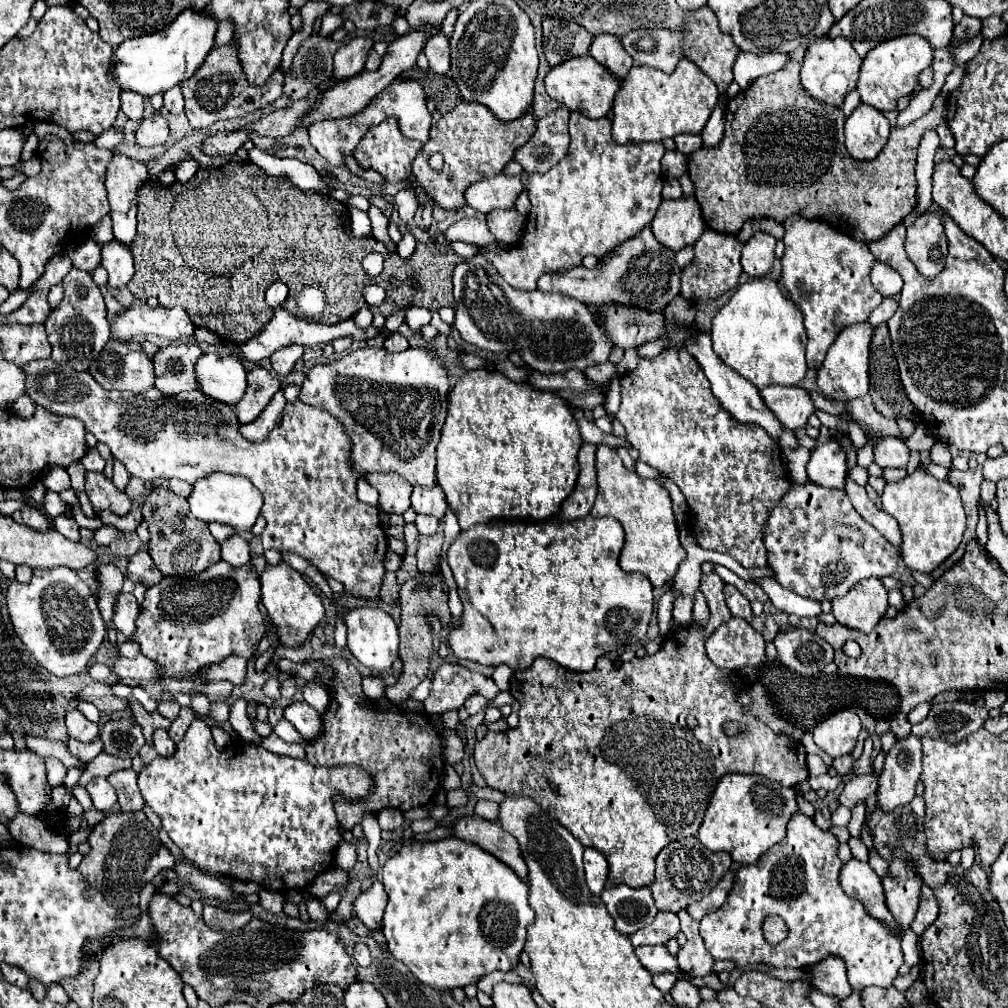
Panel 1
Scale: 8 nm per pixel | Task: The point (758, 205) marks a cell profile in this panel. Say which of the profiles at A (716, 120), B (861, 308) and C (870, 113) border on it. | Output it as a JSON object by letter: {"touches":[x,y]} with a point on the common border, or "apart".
{"A":{"touches":[722,133]},"B":{"touches":[835,229]},"C":{"touches":[860,159]}}

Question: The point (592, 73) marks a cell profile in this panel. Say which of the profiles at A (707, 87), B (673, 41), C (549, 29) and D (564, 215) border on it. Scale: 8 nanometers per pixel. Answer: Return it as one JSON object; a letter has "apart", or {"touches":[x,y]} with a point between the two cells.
{"A":{"touches":[614,95]},"B":"apart","C":{"touches":[569,58]},"D":{"touches":[587,116]}}

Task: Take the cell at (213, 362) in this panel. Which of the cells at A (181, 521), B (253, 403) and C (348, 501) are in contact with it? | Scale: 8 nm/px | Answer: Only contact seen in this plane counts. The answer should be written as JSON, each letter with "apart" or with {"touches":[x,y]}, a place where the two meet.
{"A":"apart","B":{"touches":[245,389]},"C":{"touches":[213,399]}}

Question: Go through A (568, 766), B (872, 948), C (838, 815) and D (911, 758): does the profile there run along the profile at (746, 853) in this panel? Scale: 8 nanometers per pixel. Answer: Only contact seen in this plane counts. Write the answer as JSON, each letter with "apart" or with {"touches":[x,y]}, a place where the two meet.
{"A":{"touches":[739,773]},"B":{"touches":[773,845]},"C":"apart","D":"apart"}

